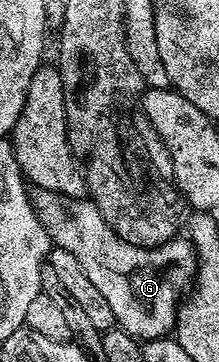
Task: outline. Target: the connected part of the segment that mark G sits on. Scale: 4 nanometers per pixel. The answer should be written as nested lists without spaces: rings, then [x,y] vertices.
[[[40,189],[31,194],[31,202],[35,211],[39,213],[41,224],[47,230],[52,243],[58,249],[69,252],[75,257],[77,264],[81,264],[85,276],[89,276],[89,281],[101,291],[101,296],[109,300],[109,308],[113,308],[115,321],[125,333],[132,334],[140,340],[150,340],[168,337],[176,329],[181,302],[179,293],[188,289],[189,283],[197,273],[194,247],[186,237],[175,237],[154,248],[147,244],[127,243],[96,213],[92,205],[77,204],[77,208],[68,210],[64,202],[57,200],[55,195]]]

